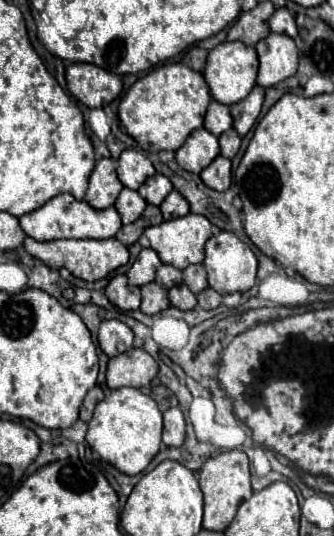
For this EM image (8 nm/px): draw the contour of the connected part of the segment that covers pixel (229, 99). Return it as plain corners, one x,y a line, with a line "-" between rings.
222,42
216,48
210,50
206,68
204,68
204,78
208,82
210,94
214,100
230,106
240,100
244,100
250,90
256,84
256,74
258,74
258,56
252,46
246,46
244,42

